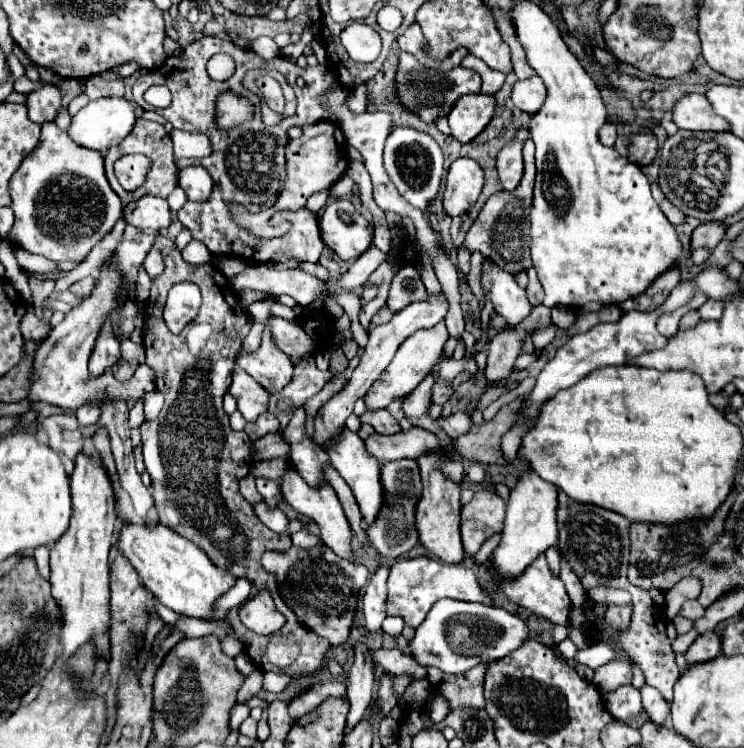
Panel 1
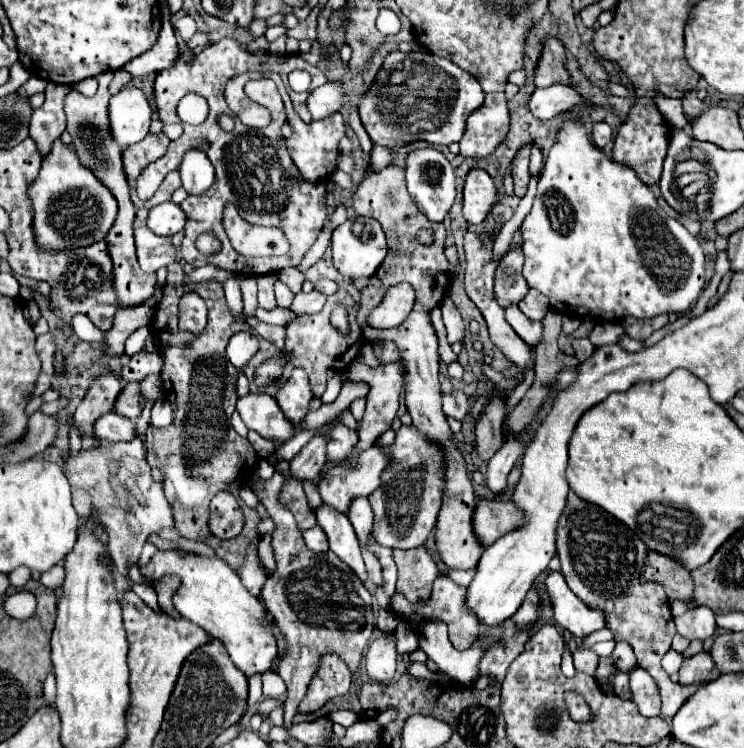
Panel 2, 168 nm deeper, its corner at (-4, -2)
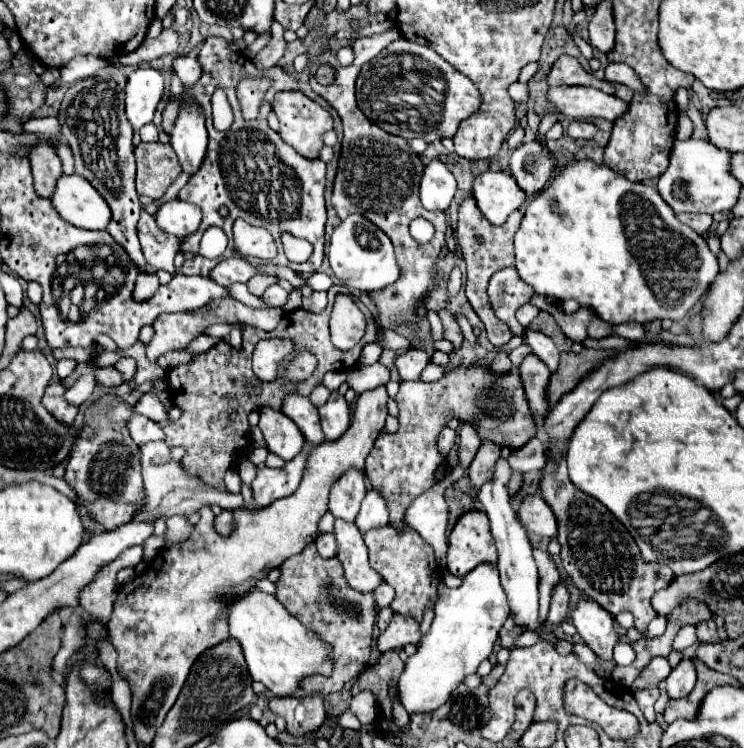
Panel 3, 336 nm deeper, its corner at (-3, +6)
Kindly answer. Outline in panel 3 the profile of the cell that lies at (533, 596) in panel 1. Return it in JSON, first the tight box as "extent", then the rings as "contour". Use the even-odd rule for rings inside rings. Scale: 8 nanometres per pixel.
{"extent":[570,599,618,659],"contour":[[[580,599],[570,613],[570,619],[574,627],[578,627],[580,637],[596,655],[612,659],[612,649],[618,643],[618,635],[614,619],[604,607],[596,605],[592,599]]]}

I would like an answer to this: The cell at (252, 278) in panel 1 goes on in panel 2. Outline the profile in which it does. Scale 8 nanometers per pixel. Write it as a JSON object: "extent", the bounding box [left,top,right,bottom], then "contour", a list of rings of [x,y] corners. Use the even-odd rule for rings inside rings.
{"extent":[275,283,293,307],"contour":[[[277,283],[275,285],[275,299],[277,299],[279,307],[289,307],[291,301],[293,301],[293,293],[287,289],[287,285]]]}

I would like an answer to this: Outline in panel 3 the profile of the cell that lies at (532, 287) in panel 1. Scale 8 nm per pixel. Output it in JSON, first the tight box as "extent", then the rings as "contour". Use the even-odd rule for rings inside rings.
{"extent":[516,305,540,327],"contour":[[[522,305],[520,309],[518,309],[518,313],[516,313],[516,317],[518,317],[518,321],[520,321],[520,325],[524,327],[524,325],[530,325],[530,321],[536,317],[540,313],[540,309],[536,309],[536,305]]]}

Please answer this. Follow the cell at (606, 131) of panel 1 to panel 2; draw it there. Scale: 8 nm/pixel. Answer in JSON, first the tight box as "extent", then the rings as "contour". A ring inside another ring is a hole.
{"extent":[591,123,613,149],"contour":[[[595,123],[595,125],[593,125],[591,139],[593,139],[593,143],[595,143],[599,149],[603,149],[603,147],[611,141],[611,135],[613,135],[613,131],[611,131],[611,127],[609,127],[607,123]]]}

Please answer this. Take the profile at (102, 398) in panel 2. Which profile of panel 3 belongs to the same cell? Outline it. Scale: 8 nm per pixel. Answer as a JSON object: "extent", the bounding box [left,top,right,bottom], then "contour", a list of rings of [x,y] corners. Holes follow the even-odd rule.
{"extent":[64,395,144,531],"contour":[[[106,395],[90,403],[84,413],[84,425],[76,435],[76,445],[66,463],[64,479],[78,493],[78,501],[84,503],[94,519],[108,531],[128,523],[144,497],[140,451],[126,429],[126,421],[132,413],[132,405],[116,395]]]}

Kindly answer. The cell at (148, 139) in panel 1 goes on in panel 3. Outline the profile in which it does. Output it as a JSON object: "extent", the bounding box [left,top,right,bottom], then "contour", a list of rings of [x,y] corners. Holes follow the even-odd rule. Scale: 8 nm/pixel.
{"extent":[134,141,182,201],"contour":[[[160,141],[138,143],[134,147],[134,157],[138,165],[138,195],[146,195],[152,201],[158,201],[182,171],[172,145]]]}

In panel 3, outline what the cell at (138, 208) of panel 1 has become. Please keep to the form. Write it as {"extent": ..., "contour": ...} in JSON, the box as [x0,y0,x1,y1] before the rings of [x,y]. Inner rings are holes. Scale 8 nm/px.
{"extent":[156,199,202,239],"contour":[[[180,199],[160,205],[160,209],[156,213],[156,223],[166,233],[172,233],[180,239],[194,233],[200,225],[200,219],[202,219],[202,211],[196,205],[184,203]]]}

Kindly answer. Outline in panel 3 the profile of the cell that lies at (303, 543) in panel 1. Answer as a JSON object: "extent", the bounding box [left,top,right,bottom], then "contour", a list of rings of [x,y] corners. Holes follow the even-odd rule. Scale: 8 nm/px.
{"extent":[316,533,336,557],"contour":[[[322,533],[316,537],[316,547],[322,557],[336,557],[336,539],[332,533]]]}

